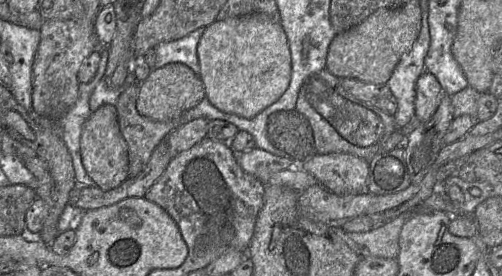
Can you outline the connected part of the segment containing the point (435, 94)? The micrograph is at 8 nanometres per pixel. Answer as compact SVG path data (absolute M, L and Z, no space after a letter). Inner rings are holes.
M425 70L416 81L415 116L420 122L428 121L436 112L444 95L436 77Z

